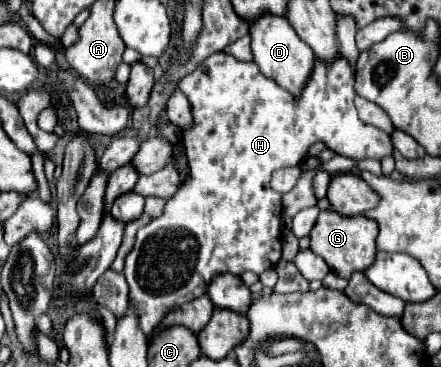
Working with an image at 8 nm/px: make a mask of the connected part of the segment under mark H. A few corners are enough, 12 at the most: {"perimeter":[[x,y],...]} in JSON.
{"perimeter":[[220,51],[178,83],[190,175],[126,255],[146,335],[280,261],[274,169],[380,161],[354,67],[294,97]]}

